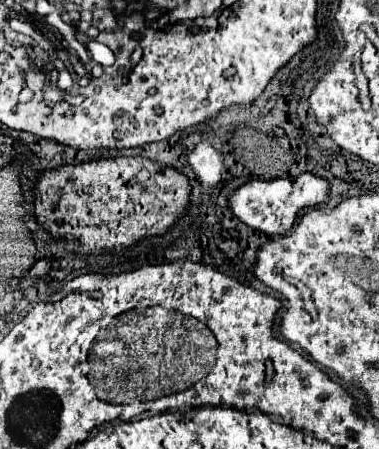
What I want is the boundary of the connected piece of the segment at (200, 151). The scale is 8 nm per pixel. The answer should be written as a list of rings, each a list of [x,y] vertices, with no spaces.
[[[199,143],[189,155],[189,163],[201,183],[211,187],[219,183],[223,171],[223,157],[215,147],[211,147],[209,143]]]

